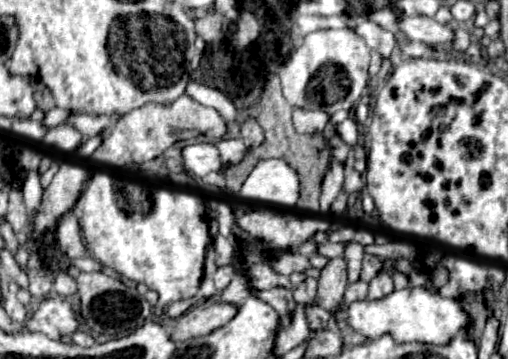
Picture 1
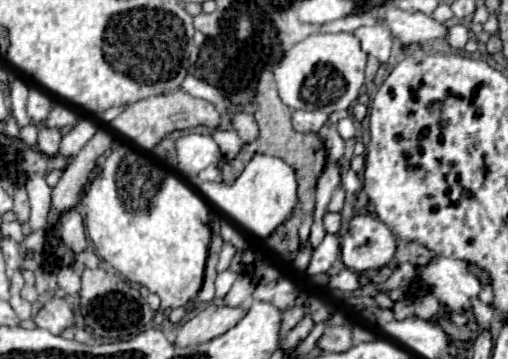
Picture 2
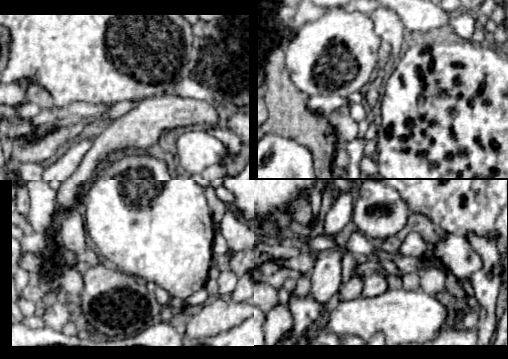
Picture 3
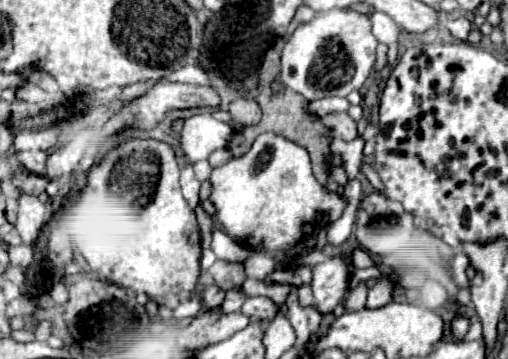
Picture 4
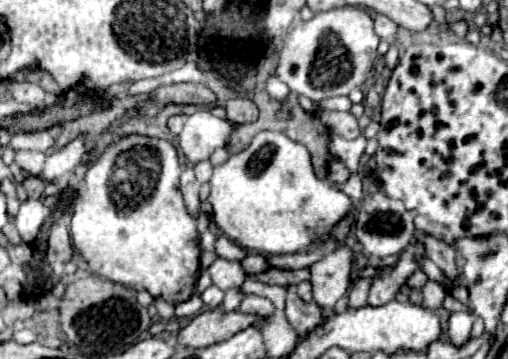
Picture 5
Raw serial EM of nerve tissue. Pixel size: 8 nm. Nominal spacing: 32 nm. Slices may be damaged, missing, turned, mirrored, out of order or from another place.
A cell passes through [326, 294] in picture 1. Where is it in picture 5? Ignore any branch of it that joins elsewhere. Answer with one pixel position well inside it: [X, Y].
[331, 277]

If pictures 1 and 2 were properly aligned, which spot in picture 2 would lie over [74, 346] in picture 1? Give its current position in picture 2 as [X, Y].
[77, 344]

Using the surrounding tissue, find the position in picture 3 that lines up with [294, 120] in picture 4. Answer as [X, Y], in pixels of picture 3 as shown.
[297, 118]

